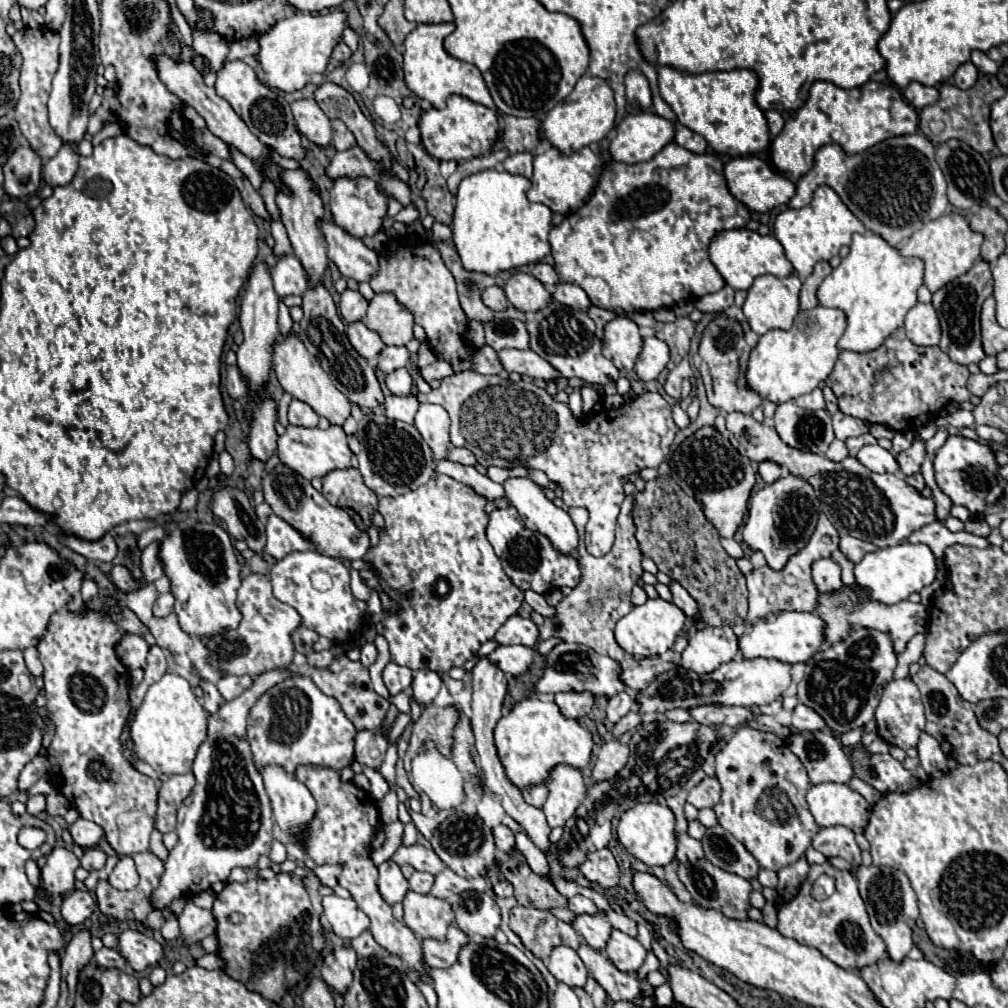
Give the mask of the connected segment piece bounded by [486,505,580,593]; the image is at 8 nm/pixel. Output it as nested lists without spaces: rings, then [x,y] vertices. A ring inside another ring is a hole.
[[[512,505],[504,509],[494,509],[488,515],[486,537],[502,561],[504,573],[512,579],[512,583],[518,589],[532,589],[536,593],[548,593],[560,587],[576,587],[580,581],[578,559],[572,555],[560,555],[558,551],[554,551],[552,543],[544,535],[530,531],[524,525],[520,513]]]

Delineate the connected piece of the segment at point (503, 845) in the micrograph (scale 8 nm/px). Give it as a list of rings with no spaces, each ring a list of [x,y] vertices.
[[[498,825],[498,827],[494,827],[494,841],[496,841],[496,847],[500,849],[500,851],[506,851],[506,853],[510,853],[510,851],[514,851],[516,849],[516,841],[514,841],[514,833],[508,829],[508,827],[504,827],[504,825]]]

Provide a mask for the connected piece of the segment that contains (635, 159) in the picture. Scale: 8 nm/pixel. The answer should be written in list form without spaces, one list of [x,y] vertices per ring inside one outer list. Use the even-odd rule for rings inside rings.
[[[636,113],[620,121],[620,125],[616,127],[616,137],[610,141],[608,153],[618,163],[628,163],[628,165],[642,163],[642,161],[650,161],[672,139],[674,139],[674,125],[668,119],[656,113]]]

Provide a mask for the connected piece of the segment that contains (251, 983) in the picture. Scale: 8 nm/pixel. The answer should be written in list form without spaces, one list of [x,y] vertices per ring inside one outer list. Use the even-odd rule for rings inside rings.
[[[278,873],[272,879],[256,877],[244,885],[226,883],[214,899],[212,913],[216,919],[218,955],[226,963],[224,973],[270,1001],[282,999],[284,993],[304,983],[326,947],[322,925],[312,911],[308,891],[288,873]],[[274,937],[278,941],[286,939],[286,943],[272,943]],[[300,949],[308,949],[310,957],[304,957]]]

